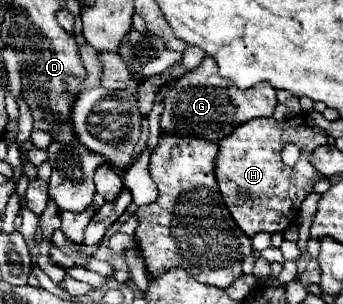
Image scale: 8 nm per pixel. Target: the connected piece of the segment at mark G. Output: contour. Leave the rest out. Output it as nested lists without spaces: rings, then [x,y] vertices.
[[[206,56],[198,68],[184,74],[174,86],[164,92],[164,112],[160,128],[168,134],[196,136],[218,142],[252,118],[270,118],[274,114],[276,102],[276,90],[270,84],[256,84],[256,88],[248,90],[226,86],[224,80],[218,76],[216,62]]]

